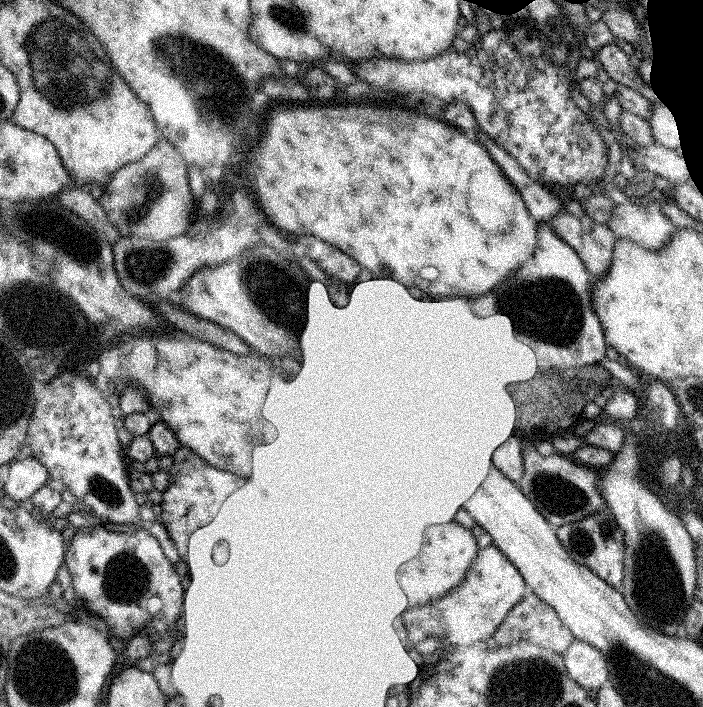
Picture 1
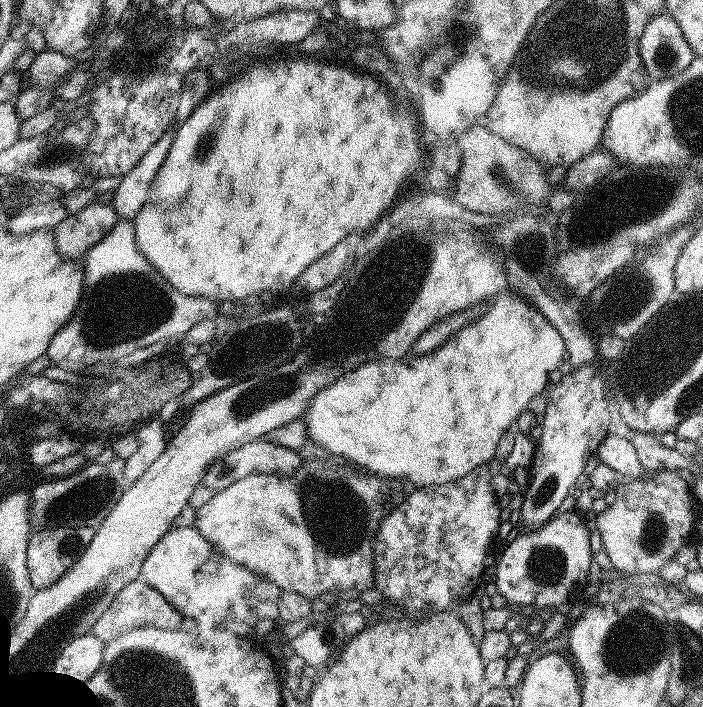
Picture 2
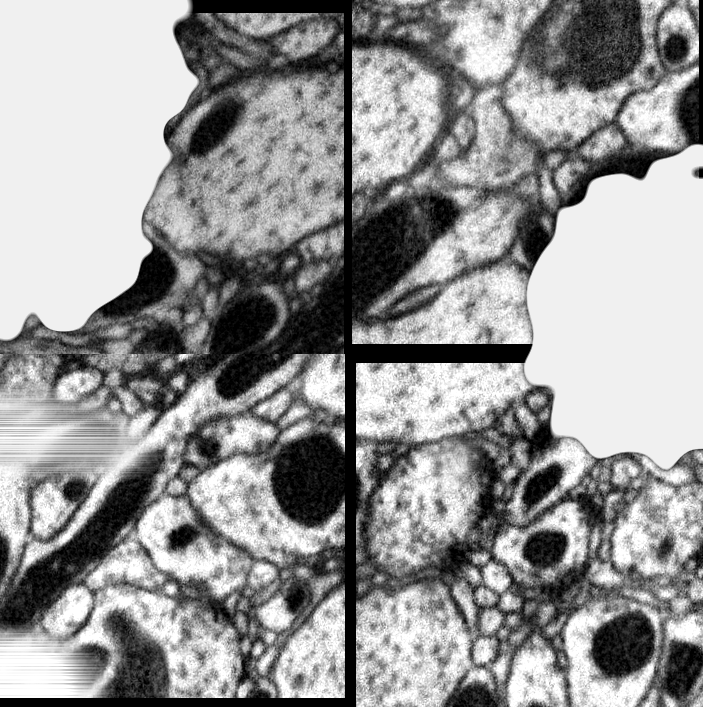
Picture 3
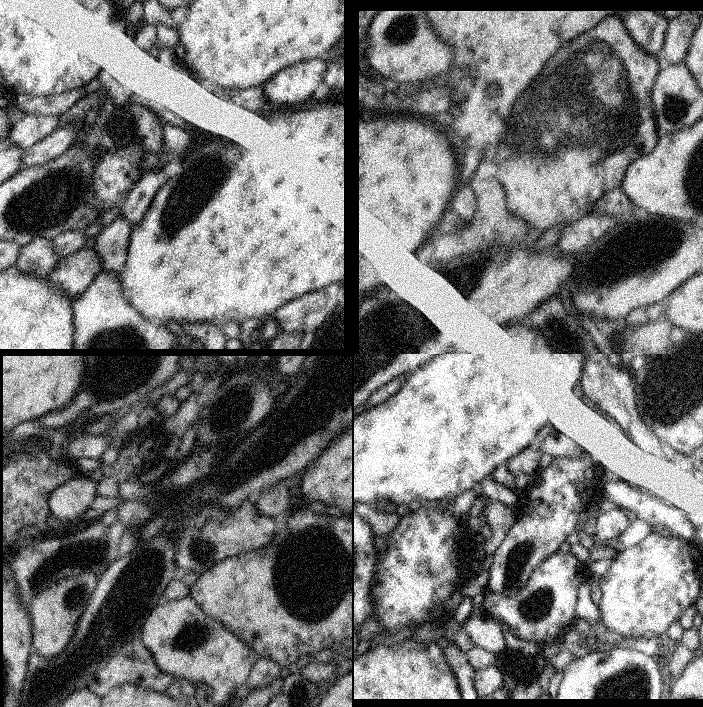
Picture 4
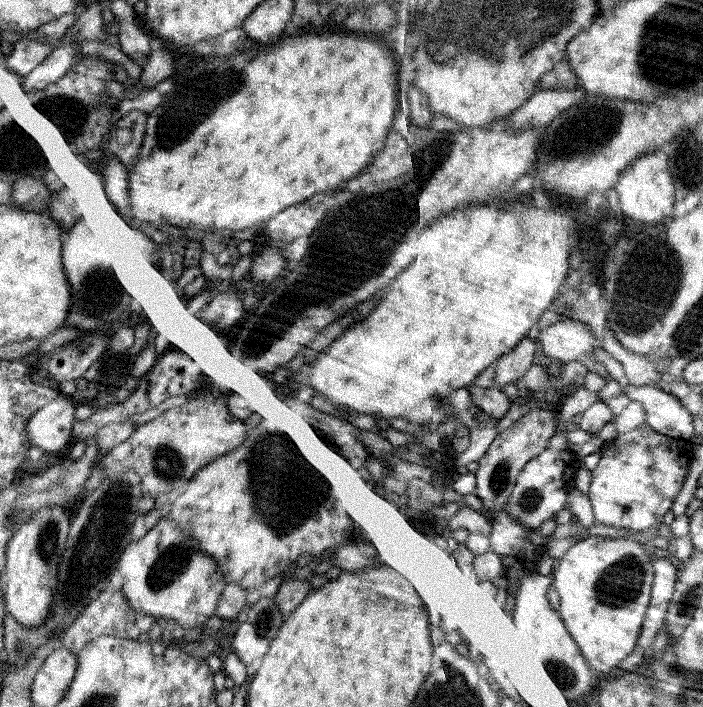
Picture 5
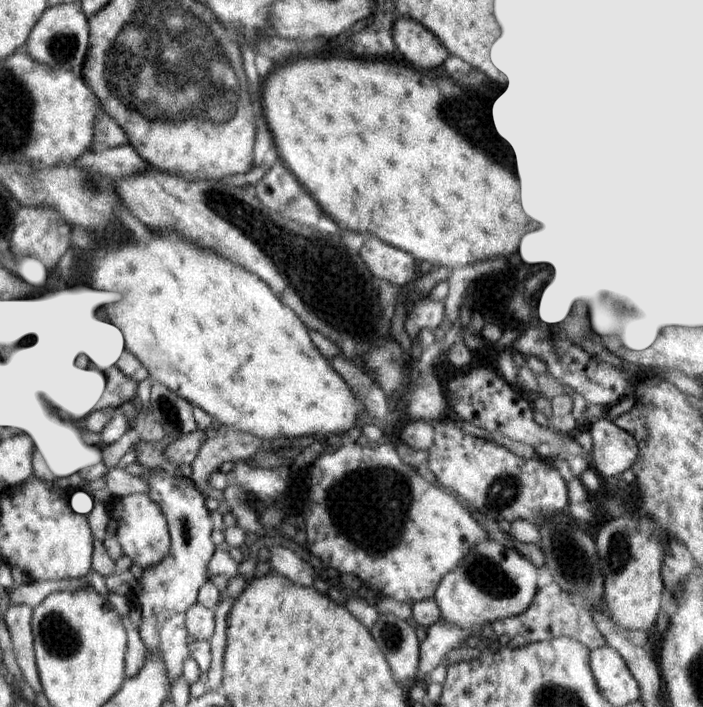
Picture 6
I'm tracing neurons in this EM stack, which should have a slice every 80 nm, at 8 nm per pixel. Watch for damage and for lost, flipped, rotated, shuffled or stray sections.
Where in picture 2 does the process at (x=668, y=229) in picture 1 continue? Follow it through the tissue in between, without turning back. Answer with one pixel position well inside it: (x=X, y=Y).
(x=38, y=217)

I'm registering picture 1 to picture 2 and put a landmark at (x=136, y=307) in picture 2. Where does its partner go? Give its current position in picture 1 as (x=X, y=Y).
(x=525, y=307)

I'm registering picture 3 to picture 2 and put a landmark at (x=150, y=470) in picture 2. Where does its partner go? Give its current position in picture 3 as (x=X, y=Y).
(x=153, y=428)

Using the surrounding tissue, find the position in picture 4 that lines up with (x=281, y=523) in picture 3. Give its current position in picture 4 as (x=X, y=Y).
(x=283, y=623)

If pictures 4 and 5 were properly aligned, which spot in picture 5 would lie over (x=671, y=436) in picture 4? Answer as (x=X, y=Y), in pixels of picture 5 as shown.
(x=639, y=352)

